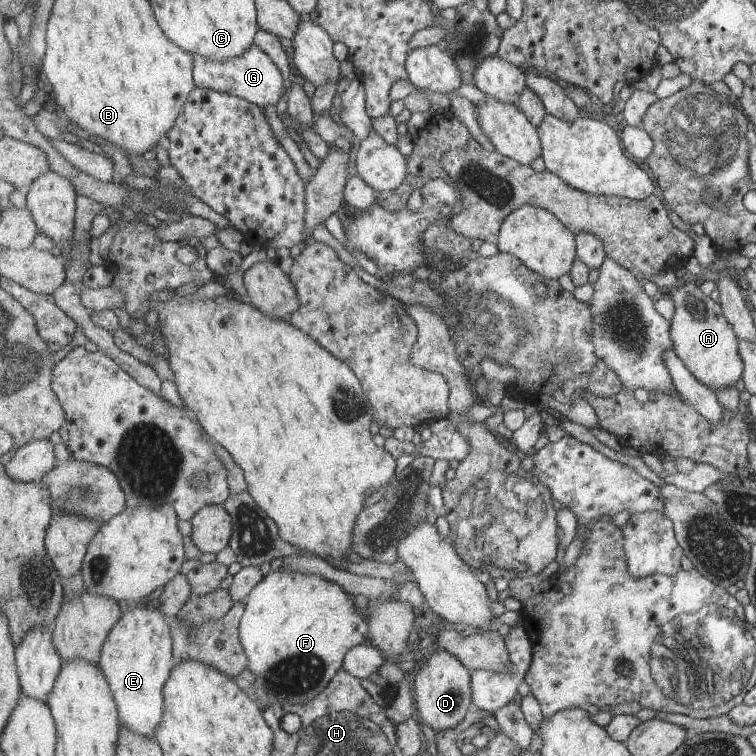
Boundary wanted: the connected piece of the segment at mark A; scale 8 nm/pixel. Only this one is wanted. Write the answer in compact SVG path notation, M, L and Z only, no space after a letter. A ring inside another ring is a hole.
M676 275L676 288L669 290L667 296L672 300L674 311L671 317L671 347L689 372L706 387L719 390L733 386L742 378L743 363L738 352L739 339L728 321L725 320L721 305L713 296L706 296L698 289L694 279L684 281Z

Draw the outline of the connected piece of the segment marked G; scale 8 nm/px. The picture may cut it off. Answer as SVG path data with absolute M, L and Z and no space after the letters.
M257 43L243 56L238 56L235 59L218 61L201 55L194 55L194 60L194 79L199 88L241 97L263 109L275 106L285 92L285 78L283 78L281 69Z

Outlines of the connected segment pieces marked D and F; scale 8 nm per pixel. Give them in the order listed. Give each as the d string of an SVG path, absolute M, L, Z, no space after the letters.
M441 649L426 660L414 680L417 715L423 724L429 725L438 733L455 728L469 714L473 706L472 671L453 653Z
M282 566L282 568L276 571L271 571L248 596L246 611L240 626L240 639L249 657L249 666L247 669L251 670L255 676L255 682L250 689L253 698L257 700L263 708L284 706L285 703L307 703L315 699L317 695L320 695L329 686L329 683L332 682L335 675L343 668L344 658L348 655L348 652L353 647L359 646L363 644L365 640L369 639L369 631L370 628L367 618L361 615L361 612L359 612L359 609L355 606L353 596L340 584L327 580L322 576L310 575L303 571L295 571L285 566Z

